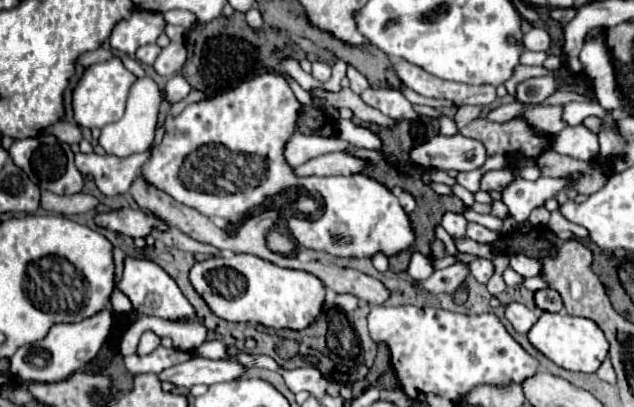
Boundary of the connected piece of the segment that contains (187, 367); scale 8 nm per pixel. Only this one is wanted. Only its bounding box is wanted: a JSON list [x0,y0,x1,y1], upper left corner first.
[158,355,244,387]

